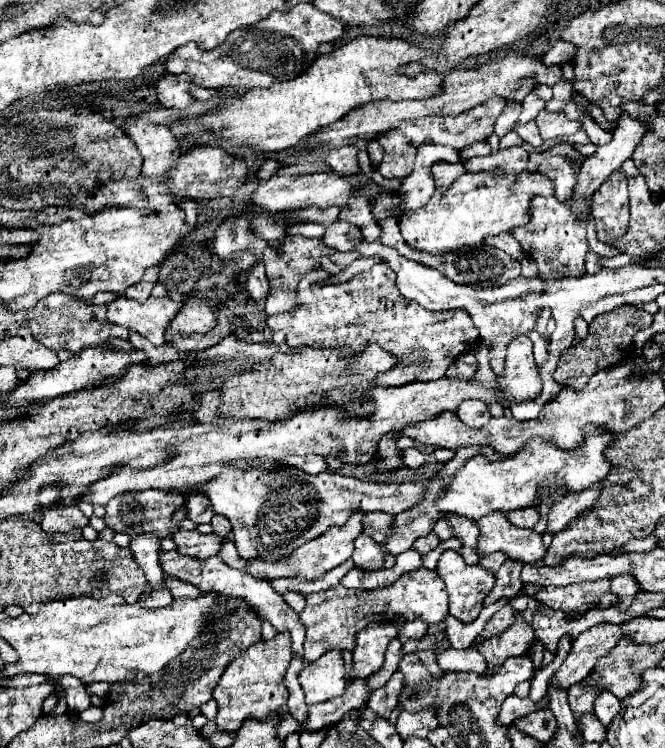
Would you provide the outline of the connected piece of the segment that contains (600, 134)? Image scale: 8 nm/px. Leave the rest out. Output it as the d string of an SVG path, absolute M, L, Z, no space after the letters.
M584 112L584 116L580 118L582 120L582 128L586 130L586 134L588 134L588 138L594 142L594 144L602 144L602 142L610 142L610 136L612 134L606 134L604 130L600 130L594 122L592 122L592 118Z

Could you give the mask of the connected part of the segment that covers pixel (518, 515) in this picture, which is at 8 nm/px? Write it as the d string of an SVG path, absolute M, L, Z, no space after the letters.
M526 508L526 512L508 512L506 518L510 520L512 526L518 526L518 528L534 528L540 516L538 516L538 512L534 508Z

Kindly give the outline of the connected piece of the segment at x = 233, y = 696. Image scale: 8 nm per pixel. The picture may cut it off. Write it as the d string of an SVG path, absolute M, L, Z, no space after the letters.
M280 632L272 640L260 640L240 652L236 660L232 660L222 674L216 690L214 690L214 700L218 702L218 716L216 724L224 732L236 732L242 722L248 716L262 718L270 716L270 712L280 712L282 704L288 700L288 690L284 686L284 674L288 670L288 664L292 660L292 650L290 650L290 632Z

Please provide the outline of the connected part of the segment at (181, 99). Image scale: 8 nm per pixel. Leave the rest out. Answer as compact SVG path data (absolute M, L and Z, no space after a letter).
M164 74L156 80L156 98L166 108L188 108L194 98L190 98L190 76Z

